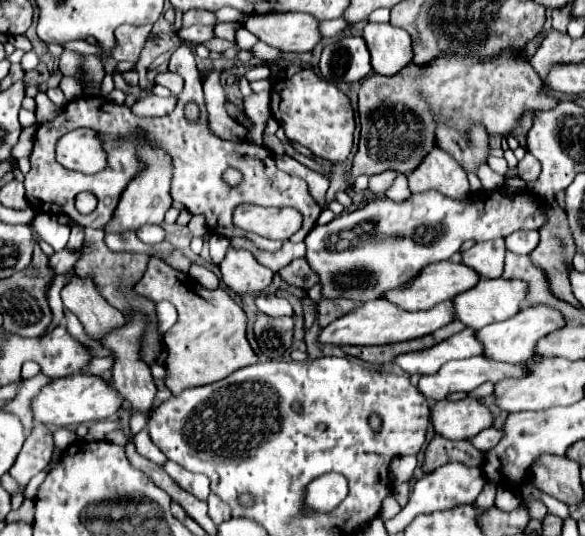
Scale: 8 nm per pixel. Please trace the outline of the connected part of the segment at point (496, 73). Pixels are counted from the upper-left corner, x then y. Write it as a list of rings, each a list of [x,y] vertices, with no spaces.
[[[502,51],[502,57],[498,59],[476,59],[476,57],[462,57],[462,55],[442,55],[434,59],[428,67],[418,69],[414,63],[406,67],[406,71],[394,75],[394,77],[380,77],[380,75],[370,75],[368,79],[362,81],[362,87],[358,91],[358,111],[360,111],[360,145],[358,153],[354,155],[352,161],[352,177],[358,175],[376,175],[382,171],[400,171],[400,173],[410,173],[414,171],[420,161],[428,155],[428,151],[436,145],[434,129],[436,121],[450,123],[452,127],[456,125],[460,131],[468,129],[468,123],[484,123],[488,135],[508,135],[512,129],[518,125],[518,117],[524,111],[536,111],[536,109],[550,109],[558,101],[542,95],[542,79],[526,63],[520,59],[520,55]]]

